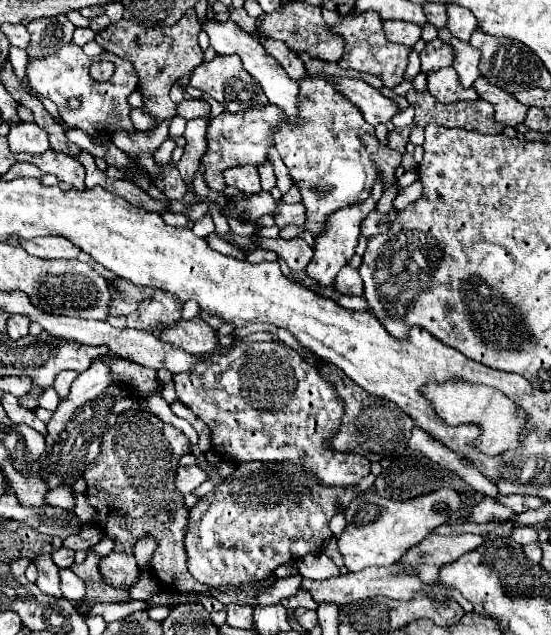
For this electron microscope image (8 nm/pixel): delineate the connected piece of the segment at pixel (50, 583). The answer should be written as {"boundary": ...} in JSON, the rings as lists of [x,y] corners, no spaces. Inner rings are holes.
{"boundary":[[[37,553],[33,557],[33,563],[35,563],[37,571],[39,571],[39,577],[35,581],[37,587],[43,593],[61,597],[61,589],[59,589],[59,567],[53,563],[51,555],[49,553]]]}

